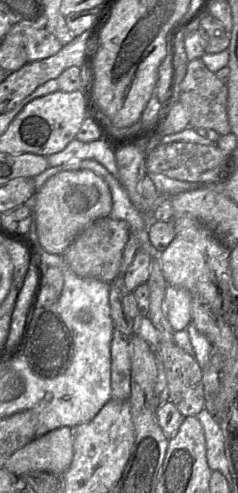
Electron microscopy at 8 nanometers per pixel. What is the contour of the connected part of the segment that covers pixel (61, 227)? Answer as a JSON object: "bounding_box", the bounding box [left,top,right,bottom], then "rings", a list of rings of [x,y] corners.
{"bounding_box":[34,170,112,255],"rings":[[[91,170],[62,171],[49,178],[38,193],[34,213],[42,248],[63,255],[75,238],[97,219],[109,217],[112,196],[107,183]]]}

